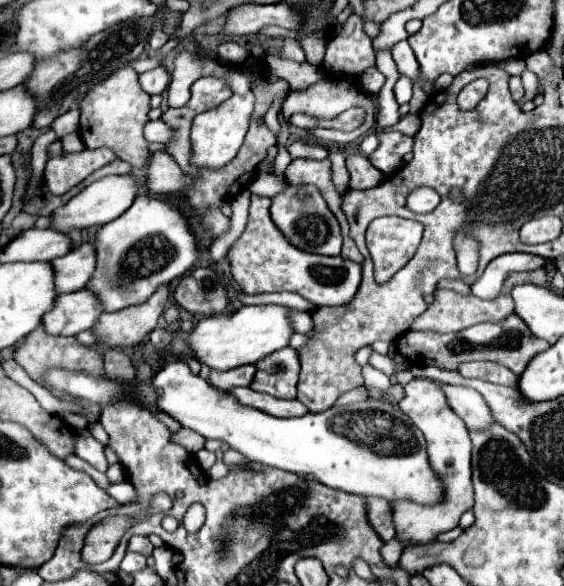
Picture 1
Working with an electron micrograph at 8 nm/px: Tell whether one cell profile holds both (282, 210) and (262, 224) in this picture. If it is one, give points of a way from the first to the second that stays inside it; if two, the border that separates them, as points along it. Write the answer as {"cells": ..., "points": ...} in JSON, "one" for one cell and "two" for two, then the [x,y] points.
{"cells":"two","points":[[271,198],[270,217],[274,225],[280,230],[280,233],[296,249],[316,255],[340,256]]}

